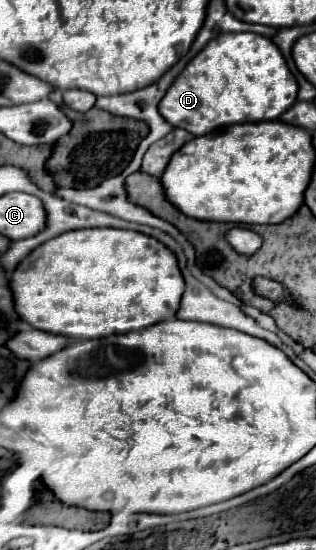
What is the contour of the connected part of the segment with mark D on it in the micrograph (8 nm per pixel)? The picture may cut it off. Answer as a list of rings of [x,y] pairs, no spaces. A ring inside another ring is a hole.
[[[227,32],[211,38],[181,70],[159,102],[159,112],[171,126],[203,136],[229,124],[275,120],[295,100],[297,82],[279,48],[269,38],[253,32]]]

